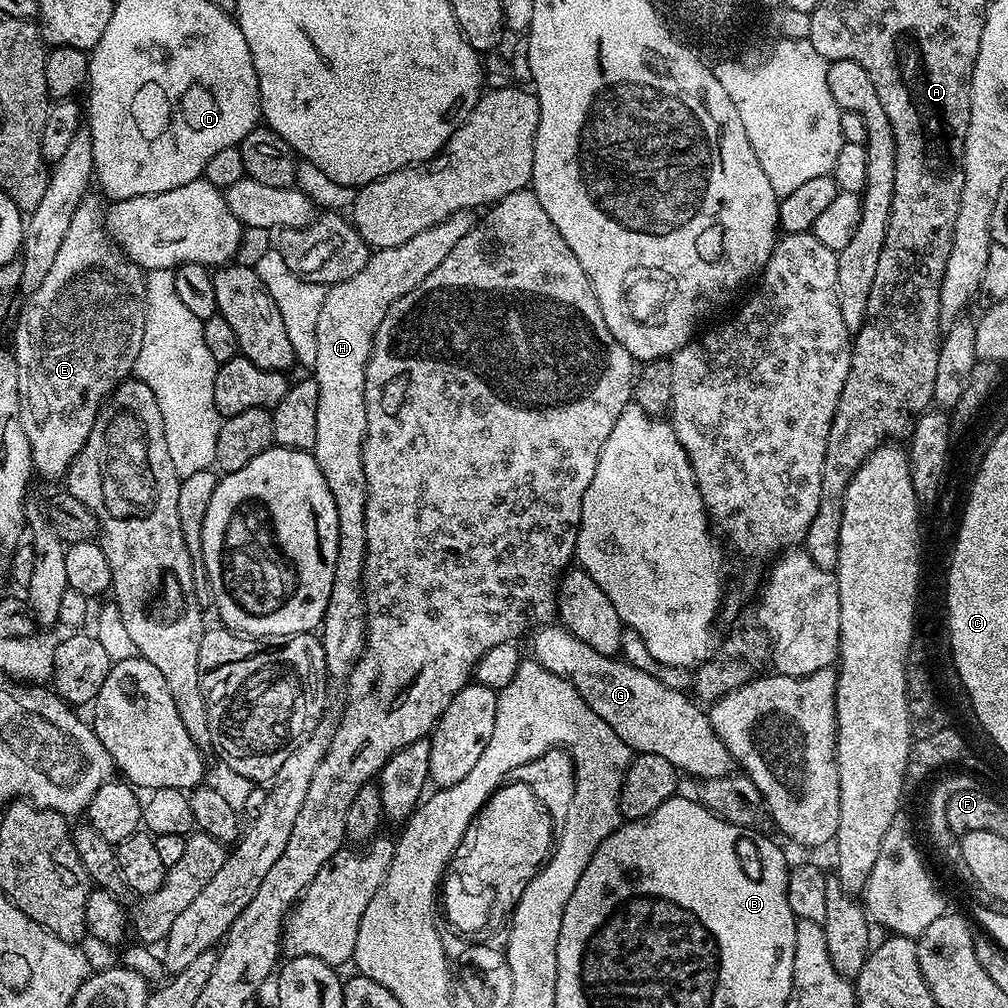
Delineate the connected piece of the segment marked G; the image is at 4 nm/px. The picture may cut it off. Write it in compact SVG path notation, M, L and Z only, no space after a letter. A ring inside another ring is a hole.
M555 623L535 629L530 639L531 659L562 679L569 680L586 702L586 706L590 706L590 710L594 710L594 714L598 714L598 718L602 718L602 722L606 722L606 726L610 726L610 730L614 730L614 734L618 734L618 738L622 738L622 742L626 742L633 753L658 754L658 758L666 758L666 762L670 762L681 773L689 772L692 776L700 776L701 781L726 776L733 771L734 761L730 750L726 750L722 738L718 738L718 734L712 729L707 711L703 707L700 709L701 705L691 695L688 697L683 691L664 685L657 676L634 667L623 658L598 654L598 650L586 646L586 642L579 640L574 633L567 632L563 626Z

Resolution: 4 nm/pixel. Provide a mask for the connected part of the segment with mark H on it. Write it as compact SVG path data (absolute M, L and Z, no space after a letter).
M465 210L450 214L438 226L430 226L422 230L422 234L414 234L410 242L402 242L402 246L390 246L373 251L369 255L366 266L354 274L354 278L346 278L342 282L331 285L324 293L322 310L318 314L318 358L314 369L314 379L318 382L318 438L314 455L322 474L326 478L326 486L330 486L330 494L334 494L334 506L338 506L338 566L334 566L334 590L330 590L330 602L326 606L322 639L326 666L329 677L333 681L347 681L352 672L352 665L360 661L364 652L366 639L366 613L364 611L364 559L366 558L366 474L362 466L362 445L364 435L368 433L366 422L366 406L364 405L364 379L366 366L372 353L372 343L376 337L382 318L386 318L386 310L398 298L410 294L414 286L418 286L430 274L430 270L438 270L442 266L446 254L470 234L476 225L477 217L471 211Z

